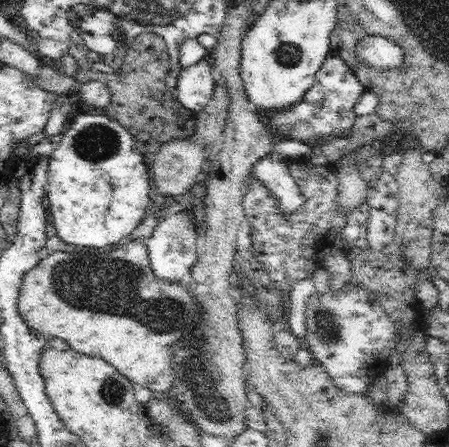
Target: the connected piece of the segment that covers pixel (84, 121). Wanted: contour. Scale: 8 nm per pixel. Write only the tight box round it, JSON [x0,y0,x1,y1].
[46,113,153,246]

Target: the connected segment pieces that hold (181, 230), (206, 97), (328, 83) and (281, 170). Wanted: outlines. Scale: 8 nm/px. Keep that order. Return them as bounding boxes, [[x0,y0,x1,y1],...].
[[145,212,199,284],[175,58,214,113],[268,54,364,148],[252,152,302,214]]

